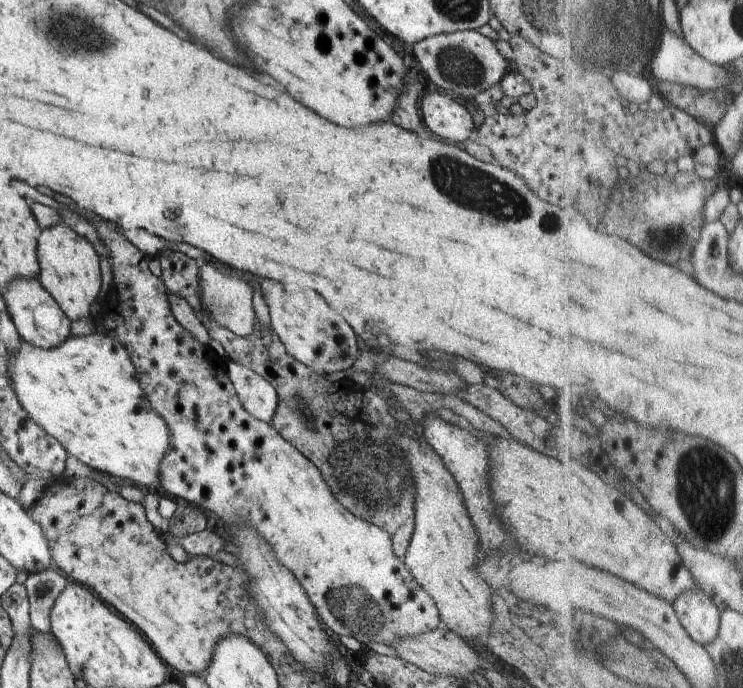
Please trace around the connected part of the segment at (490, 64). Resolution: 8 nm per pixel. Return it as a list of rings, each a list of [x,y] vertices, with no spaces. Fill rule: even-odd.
[[[478,29],[443,33],[414,45],[414,54],[420,68],[442,90],[450,90],[462,98],[473,98],[499,84],[507,74],[508,62],[496,49],[495,42],[483,36]]]

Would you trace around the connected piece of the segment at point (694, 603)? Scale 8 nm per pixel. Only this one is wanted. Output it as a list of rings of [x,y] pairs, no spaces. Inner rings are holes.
[[[698,586],[696,590],[684,592],[675,605],[687,629],[697,641],[706,645],[718,638],[723,610],[704,588]]]

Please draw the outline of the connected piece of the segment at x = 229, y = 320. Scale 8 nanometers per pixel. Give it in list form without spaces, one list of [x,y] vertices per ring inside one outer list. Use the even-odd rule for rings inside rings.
[[[203,262],[198,268],[198,282],[200,282],[200,312],[212,322],[216,322],[222,328],[228,328],[236,336],[248,336],[254,330],[256,316],[252,305],[252,293],[254,285],[232,276],[220,272],[212,262]]]

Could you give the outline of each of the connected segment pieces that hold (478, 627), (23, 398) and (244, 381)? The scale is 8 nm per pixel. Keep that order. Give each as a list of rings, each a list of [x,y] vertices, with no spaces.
[[[392,434],[394,442],[406,452],[410,460],[410,472],[416,486],[414,492],[415,526],[406,554],[402,557],[405,566],[417,583],[435,600],[442,625],[459,637],[468,640],[484,640],[490,636],[492,627],[492,588],[481,576],[478,576],[478,544],[479,536],[469,518],[467,507],[462,499],[461,491],[454,476],[446,468],[438,453],[428,444],[422,444],[422,439],[412,438],[408,434]]]
[[[92,331],[70,336],[56,348],[36,348],[21,339],[18,350],[8,360],[8,372],[24,412],[56,438],[69,454],[112,480],[132,480],[134,486],[144,486],[147,492],[161,490],[160,462],[168,452],[170,432],[164,418],[152,410],[138,382],[136,367],[121,342],[103,332]]]
[[[232,360],[227,363],[227,374],[244,410],[254,418],[271,424],[278,404],[278,395],[272,384],[252,368]]]

